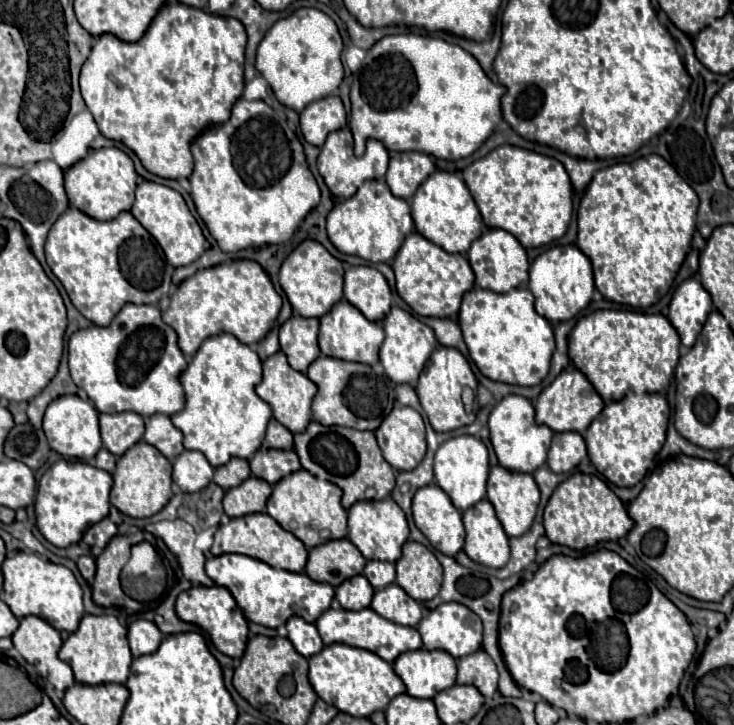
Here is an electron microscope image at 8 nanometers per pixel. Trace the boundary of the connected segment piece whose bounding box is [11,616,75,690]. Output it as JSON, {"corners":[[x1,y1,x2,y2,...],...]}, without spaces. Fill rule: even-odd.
{"corners":[[25,616,11,636,19,654,33,664,43,676,51,680,57,690,67,690,75,684,73,670,67,662,59,660,57,652,63,644,59,630,39,616]]}

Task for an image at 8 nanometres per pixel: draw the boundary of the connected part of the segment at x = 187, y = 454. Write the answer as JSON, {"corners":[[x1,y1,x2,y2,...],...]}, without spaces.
{"corners":[[183,450,173,462,173,482,183,492,205,488,213,480,213,466,201,452]]}

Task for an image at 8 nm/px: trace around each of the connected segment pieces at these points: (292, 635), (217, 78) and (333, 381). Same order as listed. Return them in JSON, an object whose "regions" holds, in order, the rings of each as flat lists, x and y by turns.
{"regions":[[[291,616,287,620,287,638,295,646,295,650,305,658,309,658,311,654,317,654,323,648,323,640,315,624,305,622,299,616]],[[165,4,159,14,153,18,151,26,147,28,147,32,143,34,143,38,139,42,123,42,119,40,115,34,101,34,93,48,91,54,87,58,87,62,83,64,81,70,81,94,83,100,89,108,89,112,93,114,99,130,103,136,107,136,109,140,115,142,123,142,127,148,131,148,139,160,143,162,143,166,151,172,157,174,161,178,187,178,193,172,193,156,191,156,191,142,195,140,195,136,209,124,223,124,227,122,229,114,231,114,231,106,235,104,235,100,241,96,243,92,243,58,241,58,241,48,245,54,245,44,247,44,247,34,243,24,237,18,227,18,227,16,215,16,215,14,207,14,199,8,187,6,187,4]],[[319,356,307,372,309,380,317,384,317,394,313,398,313,418,323,424,323,426,347,426,355,430,377,430,383,418,391,412,393,402,391,402,391,388,383,376,377,376,369,364,359,364,359,362,347,362,331,356]]]}

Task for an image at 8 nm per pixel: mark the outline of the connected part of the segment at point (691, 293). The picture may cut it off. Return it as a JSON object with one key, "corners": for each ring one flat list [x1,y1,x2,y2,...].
{"corners":[[687,278,677,286,669,304,669,320,677,328,681,342,691,348,711,312,711,296,697,278]]}

